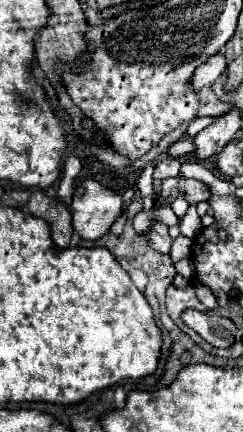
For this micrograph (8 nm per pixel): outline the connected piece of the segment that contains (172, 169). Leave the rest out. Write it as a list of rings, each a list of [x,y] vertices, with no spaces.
[[[164,158],[158,162],[156,170],[154,170],[154,178],[158,180],[166,180],[170,176],[180,176],[180,160],[178,158]]]

